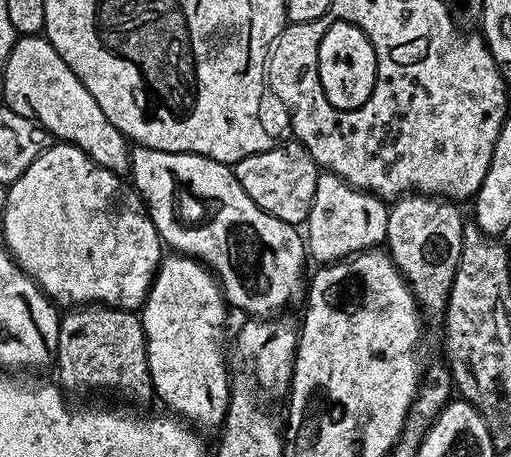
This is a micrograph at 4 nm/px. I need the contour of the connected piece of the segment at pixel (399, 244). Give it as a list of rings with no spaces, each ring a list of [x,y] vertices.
[[[416,192],[396,199],[389,206],[384,245],[426,315],[441,316],[448,308],[464,236],[463,219],[457,206],[456,201]]]

